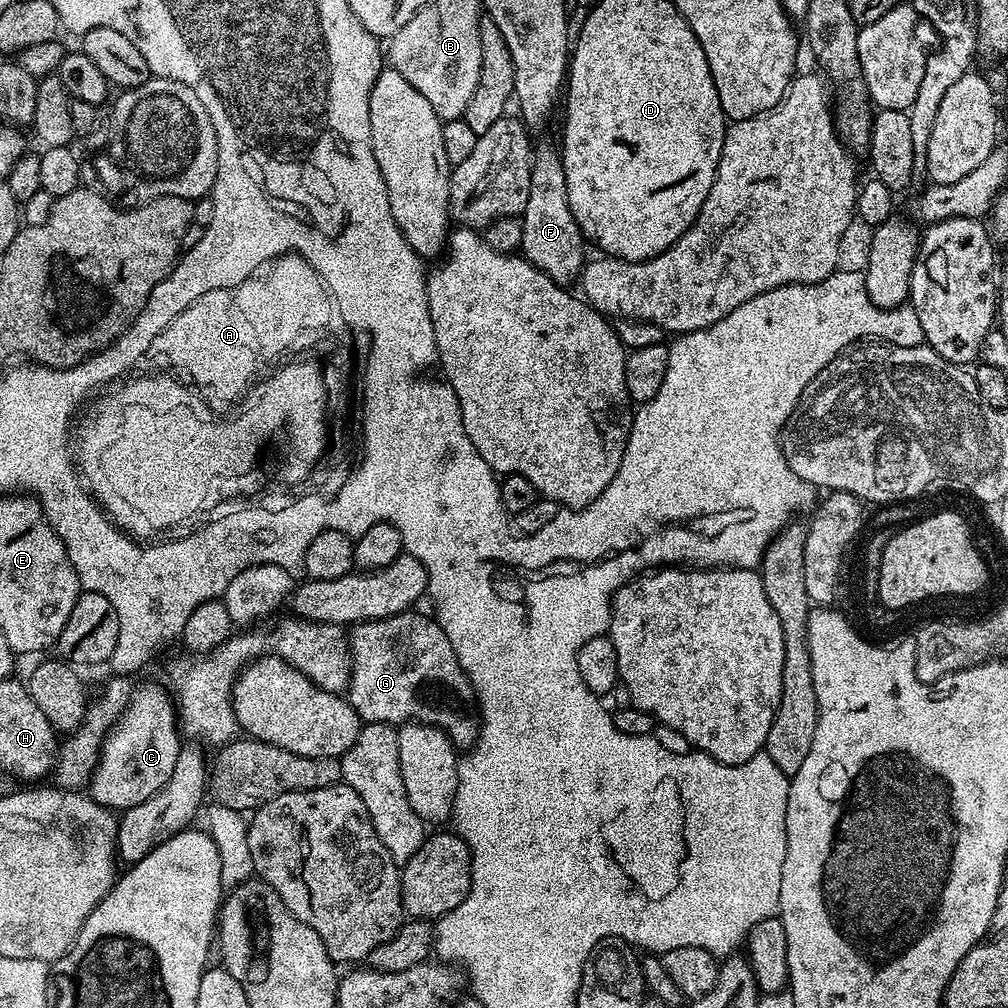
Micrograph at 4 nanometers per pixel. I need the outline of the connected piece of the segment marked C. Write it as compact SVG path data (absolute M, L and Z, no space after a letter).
M144 684L141 688L139 685L100 747L100 761L92 772L90 792L93 797L102 798L109 809L123 810L146 802L174 774L182 733L173 697L165 689L164 692L156 684Z

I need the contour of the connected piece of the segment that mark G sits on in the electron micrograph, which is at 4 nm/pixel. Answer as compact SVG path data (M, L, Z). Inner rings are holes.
M409 610L399 612L396 616L391 616L385 620L365 620L362 624L357 624L351 629L348 650L352 653L352 676L348 680L346 689L346 699L354 706L354 710L360 715L364 724L388 724L399 726L409 722L418 724L432 724L435 728L440 728L452 739L453 745L457 749L467 750L475 744L480 737L480 713L476 703L476 692L472 689L472 684L466 678L462 666L458 666L458 654L454 654L454 646L450 646L450 638L442 630L440 623L431 615L423 616L420 610Z

